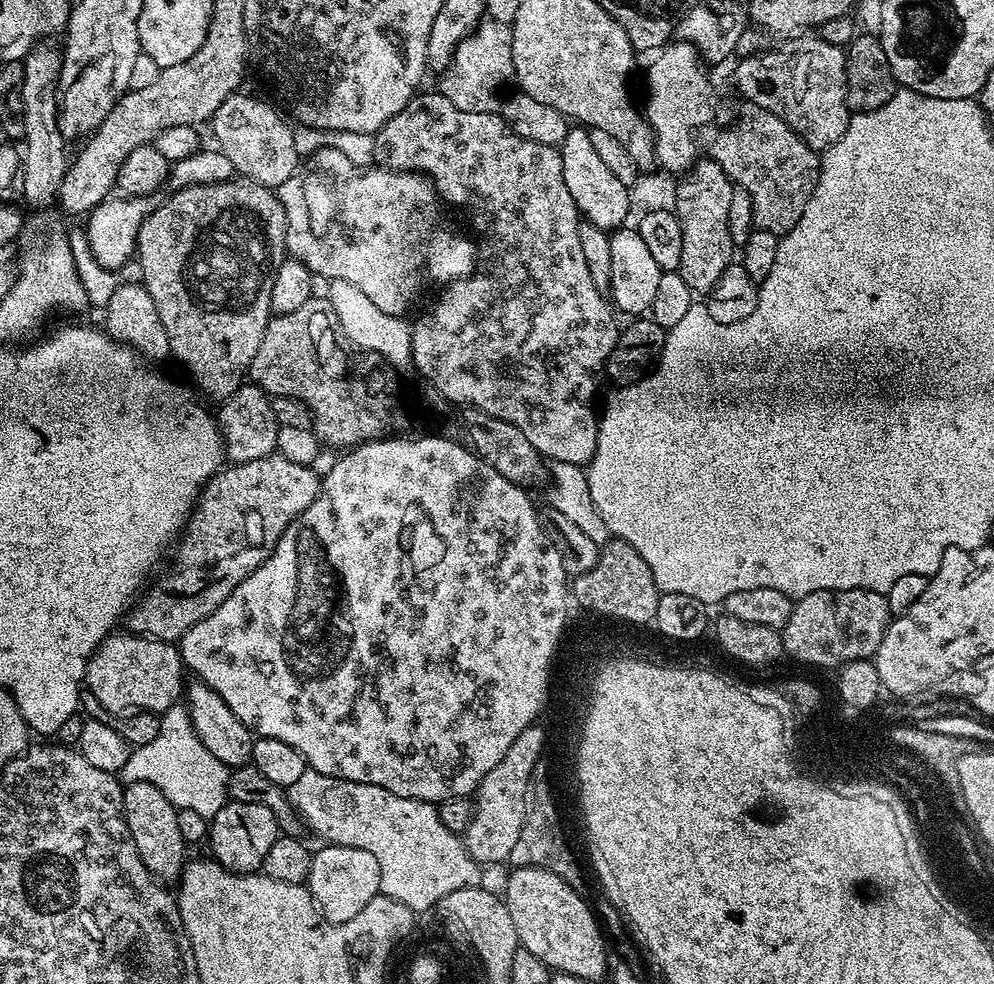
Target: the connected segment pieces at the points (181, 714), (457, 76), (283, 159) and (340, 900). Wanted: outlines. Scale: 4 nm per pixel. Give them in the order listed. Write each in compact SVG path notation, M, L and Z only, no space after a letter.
M177 702L163 713L154 739L132 751L122 776L128 784L150 782L150 786L158 786L158 790L162 790L162 794L166 794L168 801L176 805L177 809L189 808L211 818L218 814L218 810L222 810L228 800L229 771L227 764L206 750L194 730L187 707Z
M481 20L480 25L458 46L450 71L441 75L439 80L438 90L443 96L448 96L458 110L492 112L503 118L523 140L559 146L566 138L570 127L568 117L530 98L530 94L518 87L512 53L512 30L503 20Z
M240 95L228 96L212 115L210 127L220 143L217 144L219 151L230 158L233 169L241 177L265 184L273 190L279 189L280 184L289 180L298 170L298 149L294 146L292 128L289 121L284 121L266 101Z
M328 844L316 848L312 853L310 874L306 887L312 894L321 916L331 924L350 922L354 914L358 914L380 891L380 867L378 858L366 850L358 850L341 844Z

